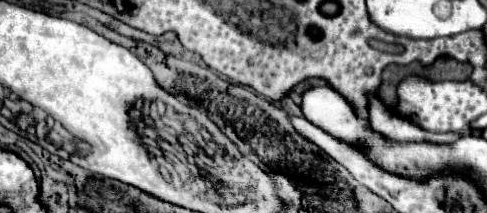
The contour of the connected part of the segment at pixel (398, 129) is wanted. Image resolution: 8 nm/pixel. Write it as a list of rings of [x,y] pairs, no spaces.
[[[378,96],[368,98],[368,120],[370,126],[390,138],[396,140],[404,140],[404,142],[420,142],[420,140],[434,140],[434,142],[452,142],[458,136],[456,134],[422,134],[418,128],[410,126],[408,122],[396,118],[396,114],[392,116],[392,112],[388,112],[388,108],[380,102]]]

